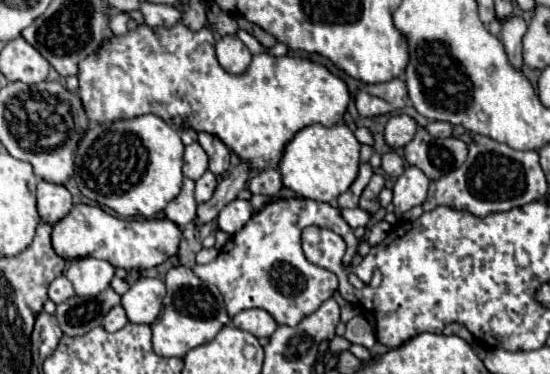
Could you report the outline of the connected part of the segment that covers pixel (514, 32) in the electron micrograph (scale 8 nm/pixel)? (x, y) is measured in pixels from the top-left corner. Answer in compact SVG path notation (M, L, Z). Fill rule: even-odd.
M510 16L504 24L502 24L502 32L500 32L500 40L504 44L504 50L512 62L512 66L522 68L522 38L528 30L528 24L524 22L522 16Z

